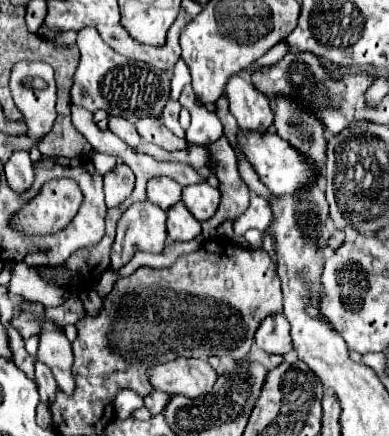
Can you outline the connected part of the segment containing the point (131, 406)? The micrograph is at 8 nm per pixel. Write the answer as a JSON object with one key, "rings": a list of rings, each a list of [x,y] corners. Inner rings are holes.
{"rings":[[[120,392],[116,396],[116,418],[130,418],[138,408],[144,406],[144,400],[136,392]]]}

